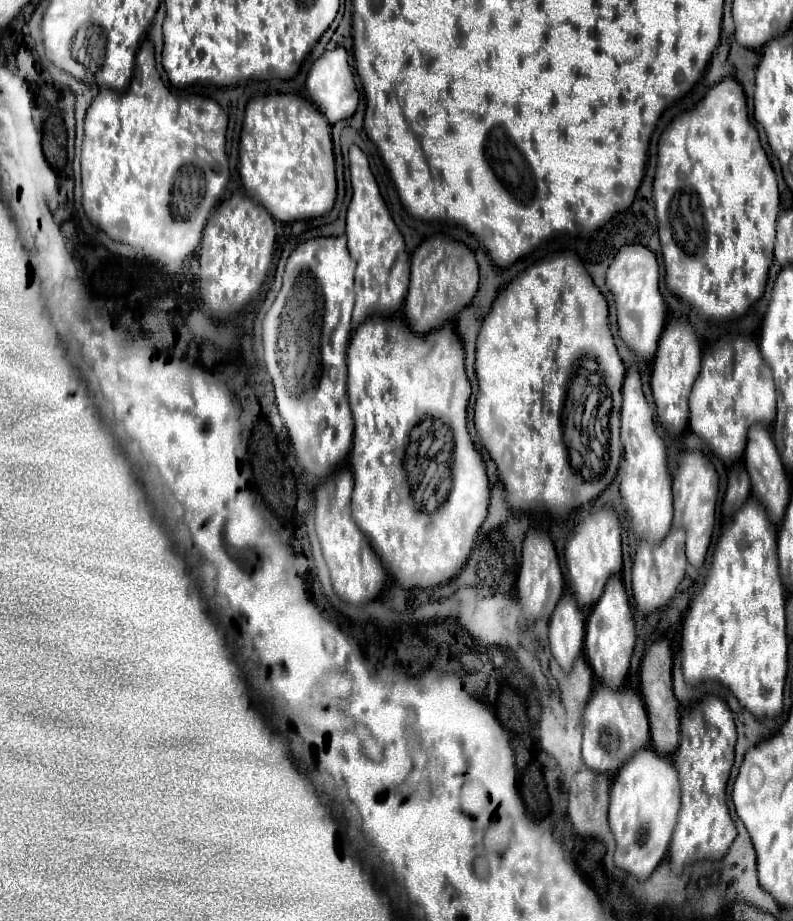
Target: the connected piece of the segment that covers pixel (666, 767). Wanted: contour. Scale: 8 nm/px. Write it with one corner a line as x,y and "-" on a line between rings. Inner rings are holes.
642,748
642,752
636,752
616,774
612,790
610,790
610,808
608,808
608,824
616,840
616,850
614,850
614,864
632,874
638,880
646,880
654,868
664,860
668,852
668,844
676,826
678,818
678,808
680,808
680,784
678,784
678,772
674,764
664,758
664,756
654,756
654,750

